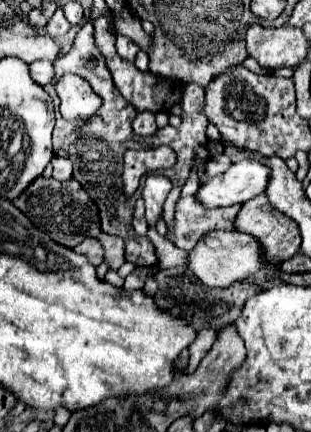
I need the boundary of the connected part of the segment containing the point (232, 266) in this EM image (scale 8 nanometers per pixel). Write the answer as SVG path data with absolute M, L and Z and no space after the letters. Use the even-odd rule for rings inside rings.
M210 231L188 253L188 269L194 271L194 275L208 287L226 287L264 267L266 261L262 261L262 249L258 249L258 243L250 235L238 231Z

